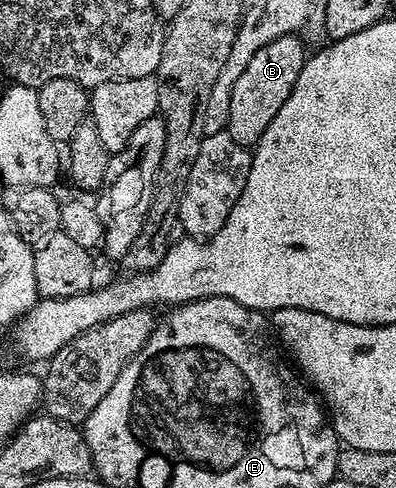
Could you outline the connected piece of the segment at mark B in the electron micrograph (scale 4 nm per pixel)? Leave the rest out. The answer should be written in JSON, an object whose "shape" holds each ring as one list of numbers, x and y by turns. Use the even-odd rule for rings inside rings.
{"shape":[[298,34,277,37,265,45,265,49,257,49,257,53,253,53,249,65,245,65,245,73,241,73,237,85,233,85,233,97,229,97,229,121,225,130,229,137,233,137,233,141,237,141,237,145,251,149,261,141,261,133,269,129,269,121,273,121,281,105,289,101,289,93,293,93,293,85,297,85,297,77,301,77,301,69,308,58,304,40]]}

